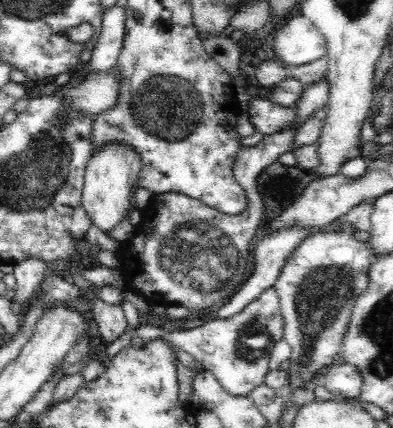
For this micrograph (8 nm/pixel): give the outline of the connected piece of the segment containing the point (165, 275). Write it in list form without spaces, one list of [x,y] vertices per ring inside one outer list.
[[[326,77],[314,84],[303,85],[302,94],[293,107],[294,124],[264,135],[255,146],[240,147],[236,152],[233,175],[246,195],[246,208],[240,214],[224,214],[182,193],[154,194],[148,205],[140,210],[141,222],[131,240],[125,243],[125,255],[117,256],[121,262],[120,271],[124,274],[124,289],[138,292],[151,304],[181,305],[192,312],[226,302],[248,278],[248,268],[252,266],[248,244],[256,240],[261,231],[258,226],[264,218],[264,204],[256,189],[256,176],[276,162],[280,154],[291,150],[299,128],[326,105],[328,92]]]

